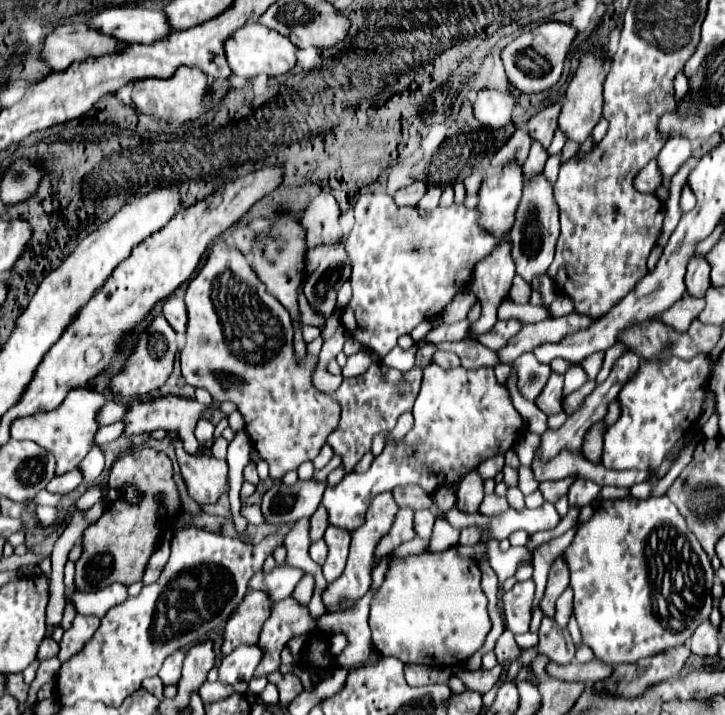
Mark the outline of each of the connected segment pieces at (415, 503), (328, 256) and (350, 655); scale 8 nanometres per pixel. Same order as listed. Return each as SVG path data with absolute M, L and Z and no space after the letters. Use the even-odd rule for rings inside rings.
M402 486L402 488L394 488L392 490L394 500L398 506L412 506L412 508L430 508L432 506L432 498L430 494L426 494L422 488L418 486Z
M344 244L336 246L318 246L308 250L306 254L308 266L306 266L306 284L304 284L304 294L312 306L314 312L320 312L324 318L334 314L336 310L336 292L342 286L346 278L350 278L350 260L346 260Z
M390 558L380 562L380 566L372 572L372 588L362 600L358 600L358 604L354 604L350 610L344 610L344 612L324 614L318 620L320 630L324 630L328 634L344 634L348 638L348 646L336 658L336 664L342 670L352 670L356 664L364 662L372 654L368 610L370 610L370 600L374 598L378 586L384 582L384 572L386 572L388 560Z

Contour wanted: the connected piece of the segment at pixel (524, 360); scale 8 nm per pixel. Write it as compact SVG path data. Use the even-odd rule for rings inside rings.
M524 354L518 360L518 388L524 398L536 400L536 396L542 392L548 376L550 376L550 366L538 364L532 354Z

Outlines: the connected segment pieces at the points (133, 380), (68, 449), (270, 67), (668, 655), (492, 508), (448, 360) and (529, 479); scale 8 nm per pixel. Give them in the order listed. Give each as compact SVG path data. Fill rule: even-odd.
M158 316L158 318L154 318L154 324L146 332L140 334L138 346L134 348L132 356L128 358L126 368L108 382L108 388L112 390L114 396L120 394L124 398L134 398L138 394L152 394L152 392L160 390L172 372L174 354L176 354L176 332L170 328L170 324L166 322L164 316Z
M74 388L68 392L64 402L50 412L36 412L32 416L16 418L10 426L10 438L14 440L32 440L46 450L50 450L56 458L56 476L66 474L84 460L84 456L94 446L94 436L98 430L96 414L106 404L106 396L94 388Z
M256 20L246 24L246 28L240 28L238 32L234 32L234 36L230 36L230 40L226 40L224 48L226 48L228 64L236 76L244 76L244 78L252 78L258 74L280 76L280 74L290 72L296 66L298 46L292 44L292 40L288 36L278 34L276 30L270 30L262 24L258 24Z
M682 644L636 664L620 664L614 668L614 676L610 676L606 688L610 688L610 692L618 692L620 696L642 696L646 688L662 680L676 678L690 654L690 646Z
M487 494L480 504L479 512L487 516L496 516L496 514L506 512L509 508L510 505L506 500L506 497L496 496L496 494ZM485 502L487 510L485 509Z
M436 350L434 352L434 364L438 364L438 366L442 366L442 368L446 368L446 370L450 370L450 368L456 368L456 366L460 366L460 358L454 354L454 352L444 352L444 350Z
M520 465L517 471L519 475L518 487L524 496L528 496L537 490L539 482L534 478L530 467Z

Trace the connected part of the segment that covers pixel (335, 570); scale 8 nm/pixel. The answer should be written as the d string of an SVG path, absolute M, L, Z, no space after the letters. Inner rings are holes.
M328 526L326 534L324 534L324 540L328 544L328 558L322 566L322 572L324 572L324 578L326 582L334 582L344 566L346 566L346 556L348 556L348 546L350 546L350 532L342 532L340 528L334 528L334 526Z

